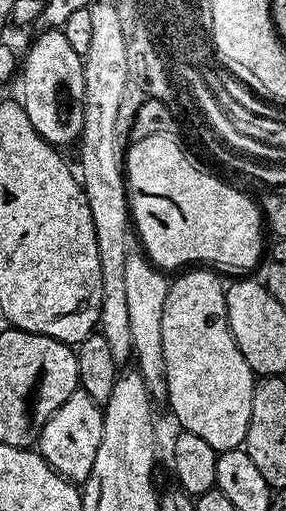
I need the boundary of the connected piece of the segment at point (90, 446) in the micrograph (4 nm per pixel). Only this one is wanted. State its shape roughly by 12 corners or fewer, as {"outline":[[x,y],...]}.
{"outline":[[73,392],[36,451],[74,482],[95,466],[103,408]]}

